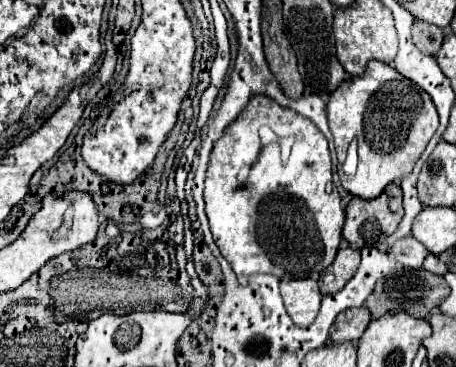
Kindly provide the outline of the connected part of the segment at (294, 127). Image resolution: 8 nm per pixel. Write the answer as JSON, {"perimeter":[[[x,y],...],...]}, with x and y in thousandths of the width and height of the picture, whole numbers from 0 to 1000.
{"perimeter":[[[575,256],[548,267],[535,311],[474,387],[452,463],[447,550],[469,659],[504,714],[526,774],[539,774],[539,752],[557,741],[601,747],[614,763],[697,763],[702,741],[728,719],[750,654],[754,572],[728,496],[728,441],[711,365],[684,327]]]}

